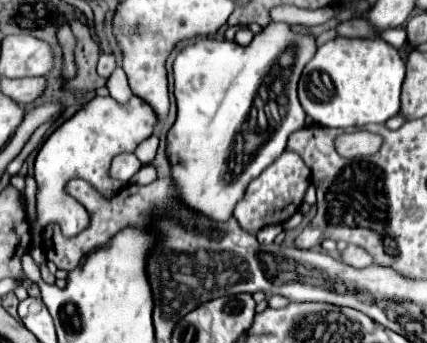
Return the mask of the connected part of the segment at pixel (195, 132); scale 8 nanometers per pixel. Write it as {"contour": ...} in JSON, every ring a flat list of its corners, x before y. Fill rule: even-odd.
{"contour":[[287,23,267,25,247,47,227,39,203,37,179,51,173,63,177,119,167,133,167,159,181,199,189,207,217,221,229,219,247,183,283,153,287,137,305,125,305,111,297,99,297,81,313,53,315,39,295,35]]}

